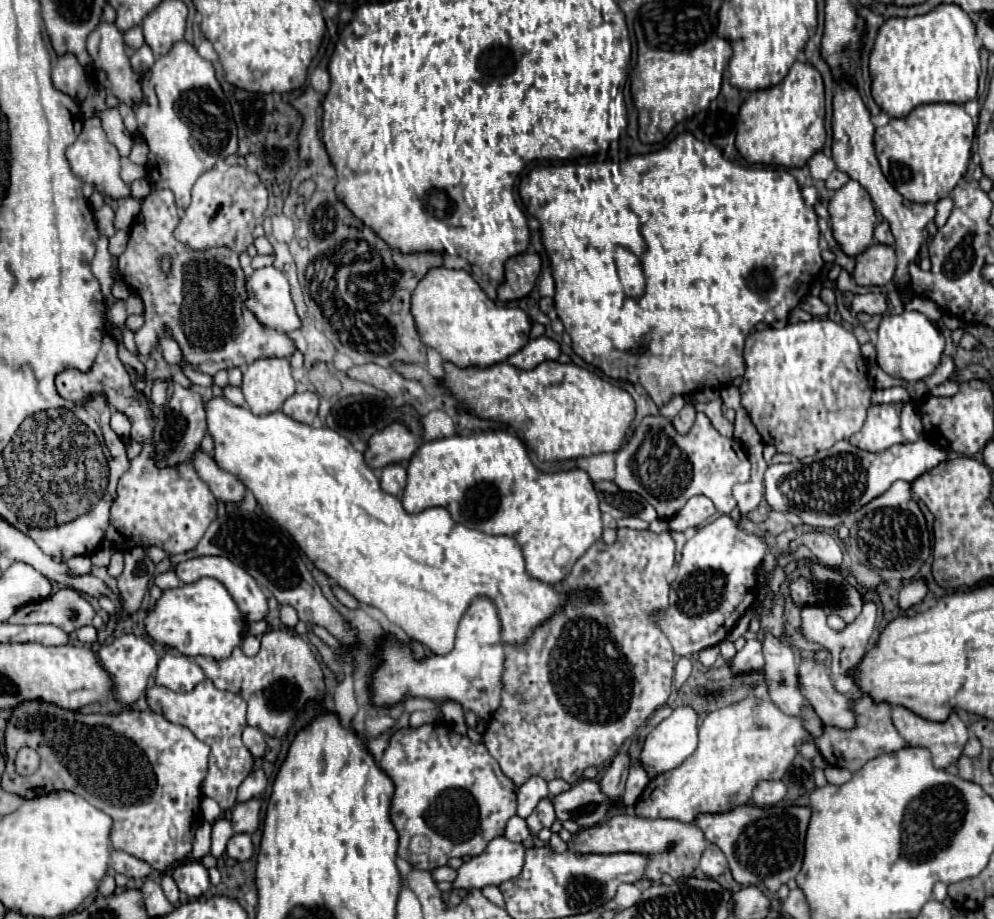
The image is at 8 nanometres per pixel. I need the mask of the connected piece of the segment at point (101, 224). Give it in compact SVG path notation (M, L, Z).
M105 204L101 210L95 212L95 220L97 220L97 228L101 234L105 234L107 238L111 238L115 234L113 228L113 208L109 204Z

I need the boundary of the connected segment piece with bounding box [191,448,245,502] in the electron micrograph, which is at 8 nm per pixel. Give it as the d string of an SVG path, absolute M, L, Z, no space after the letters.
M201 448L195 450L193 458L191 458L199 478L203 478L203 482L207 482L209 490L213 492L213 496L221 502L241 502L243 494L245 494L245 486L239 478L235 478L233 474L221 470L215 462L215 458L207 452L203 452Z

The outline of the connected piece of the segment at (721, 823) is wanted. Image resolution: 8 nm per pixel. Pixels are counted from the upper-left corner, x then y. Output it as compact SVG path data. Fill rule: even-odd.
M745 804L725 814L699 814L693 824L703 830L709 842L715 842L723 850L731 874L739 884L763 884L769 892L775 892L781 884L795 878L803 866L803 844L809 818L811 810L801 806Z

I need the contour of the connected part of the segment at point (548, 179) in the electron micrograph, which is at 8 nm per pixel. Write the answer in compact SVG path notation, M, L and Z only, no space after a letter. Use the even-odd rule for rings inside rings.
M683 132L667 148L631 156L625 161L591 162L591 164L551 164L537 166L519 184L519 196L525 208L541 222L543 246L551 258L553 278L555 278L555 308L571 336L571 346L577 356L587 364L599 368L605 376L613 380L639 382L657 406L665 406L673 396L689 396L703 388L721 388L743 376L743 342L757 322L785 320L799 300L809 292L813 278L823 268L823 258L819 250L819 226L817 214L809 208L801 196L801 188L795 176L785 168L741 166L723 156L721 150L709 140L699 140Z

